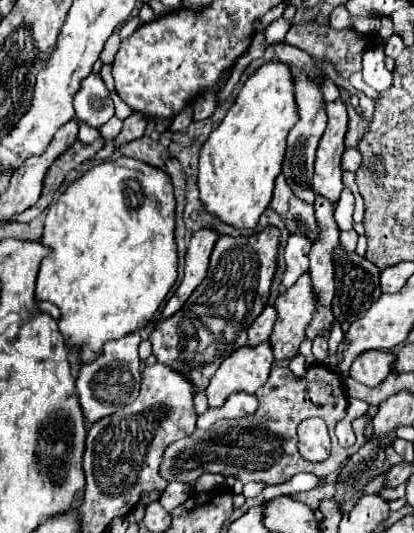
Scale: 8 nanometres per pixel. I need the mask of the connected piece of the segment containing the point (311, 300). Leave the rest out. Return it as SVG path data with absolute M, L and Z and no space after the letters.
M304 273L284 295L274 303L278 313L268 343L272 345L274 359L294 359L304 341L304 329L316 313L316 297L312 293L310 275Z

